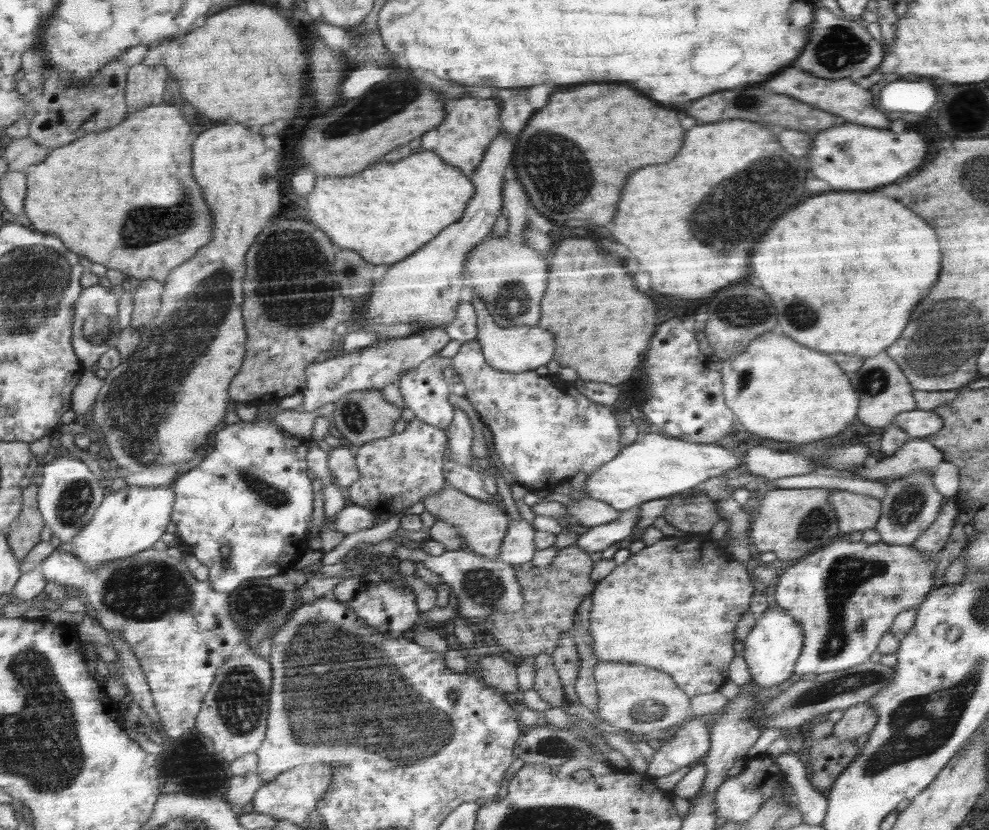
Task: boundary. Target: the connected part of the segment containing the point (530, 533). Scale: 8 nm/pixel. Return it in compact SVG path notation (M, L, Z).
M525 519L511 521L499 552L499 560L510 565L521 565L534 558L535 529Z

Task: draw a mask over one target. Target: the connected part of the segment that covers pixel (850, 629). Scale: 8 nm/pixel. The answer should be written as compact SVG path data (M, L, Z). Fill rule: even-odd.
M838 540L825 549L806 555L798 564L782 573L770 591L774 605L798 620L805 631L805 645L796 661L792 675L822 675L853 669L870 658L880 638L893 627L897 616L909 609L917 609L931 592L938 558L923 555L912 545L890 545Z

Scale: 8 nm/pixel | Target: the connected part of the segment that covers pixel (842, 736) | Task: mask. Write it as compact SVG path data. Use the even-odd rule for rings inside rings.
M867 702L857 703L844 710L843 717L833 723L832 735L838 740L853 740L868 735L878 722L878 715Z

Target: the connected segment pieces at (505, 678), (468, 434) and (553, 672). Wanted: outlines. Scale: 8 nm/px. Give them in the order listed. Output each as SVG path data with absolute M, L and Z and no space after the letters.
M495 652L480 658L476 667L479 668L477 676L486 678L487 682L500 689L504 693L517 692L518 687L518 667L513 666L508 661L506 655Z
M459 407L457 410L458 412L454 416L452 424L445 430L448 434L450 454L452 454L449 458L454 462L473 466L476 463L476 458L470 451L470 446L472 446L472 425L466 413Z
M540 654L535 657L535 682L533 689L546 704L559 707L566 700L563 686L558 677L558 669L554 666L552 656Z

